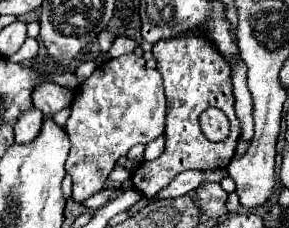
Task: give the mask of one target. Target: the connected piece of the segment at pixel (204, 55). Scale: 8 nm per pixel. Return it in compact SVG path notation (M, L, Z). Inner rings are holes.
M172 38L172 42L158 42L154 48L154 58L158 60L158 72L164 78L164 90L168 100L166 112L166 150L160 158L152 162L142 162L142 166L134 172L132 182L134 188L144 192L144 196L158 194L176 174L184 170L218 170L226 168L228 162L236 154L236 144L240 138L240 122L234 114L234 94L232 94L232 76L230 66L222 62L208 46L208 42L200 42L200 38ZM218 106L230 120L230 134L226 140L210 144L200 130L198 116L204 108Z

